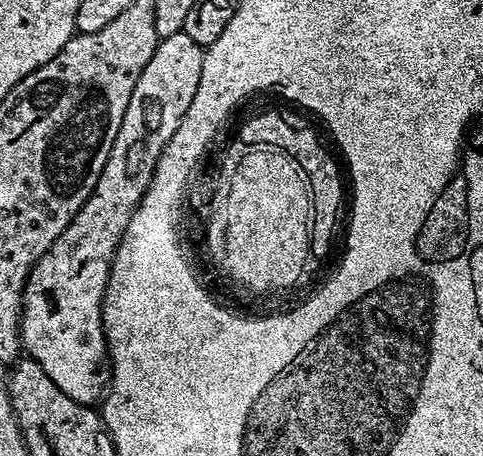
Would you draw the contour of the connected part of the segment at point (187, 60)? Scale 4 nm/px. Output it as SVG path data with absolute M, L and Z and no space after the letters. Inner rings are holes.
M183 30L163 37L157 42L154 55L150 55L150 63L146 63L146 67L142 67L142 75L138 75L138 83L134 83L134 95L130 95L130 103L126 103L126 115L122 115L122 127L118 127L118 139L114 139L114 147L110 147L110 159L106 159L106 167L98 179L96 190L78 211L78 215L72 220L70 227L66 227L66 231L62 231L62 235L58 235L58 239L54 239L50 251L46 251L46 255L42 255L42 259L38 259L38 263L28 276L28 283L24 288L24 314L20 317L20 337L23 348L31 360L44 366L46 375L50 375L50 379L54 379L54 383L63 393L70 395L70 399L83 405L95 406L103 398L112 379L112 358L108 356L108 340L104 337L104 292L108 286L108 276L112 271L112 260L116 258L116 252L120 250L120 241L124 237L126 229L130 227L130 221L134 211L140 206L140 200L148 194L149 189L153 188L152 176L158 167L158 159L162 155L166 143L170 143L170 135L174 135L174 131L178 131L178 127L182 123L182 115L186 115L186 110L190 108L190 103L194 99L194 91L198 91L198 79L202 79L203 62L203 46L198 45Z

